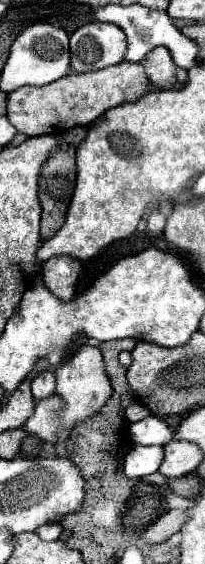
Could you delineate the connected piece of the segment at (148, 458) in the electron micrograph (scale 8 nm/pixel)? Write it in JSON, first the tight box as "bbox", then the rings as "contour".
{"bbox":[125,445,163,477],"contour":[[[133,445],[125,457],[125,475],[127,477],[145,477],[159,469],[163,461],[161,447],[141,447]]]}

